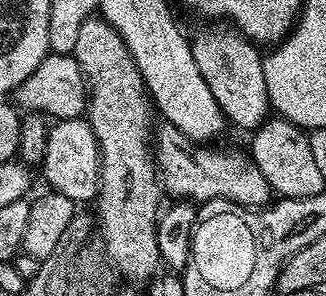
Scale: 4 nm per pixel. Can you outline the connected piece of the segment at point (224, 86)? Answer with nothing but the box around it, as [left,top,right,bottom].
[190,20,272,132]

